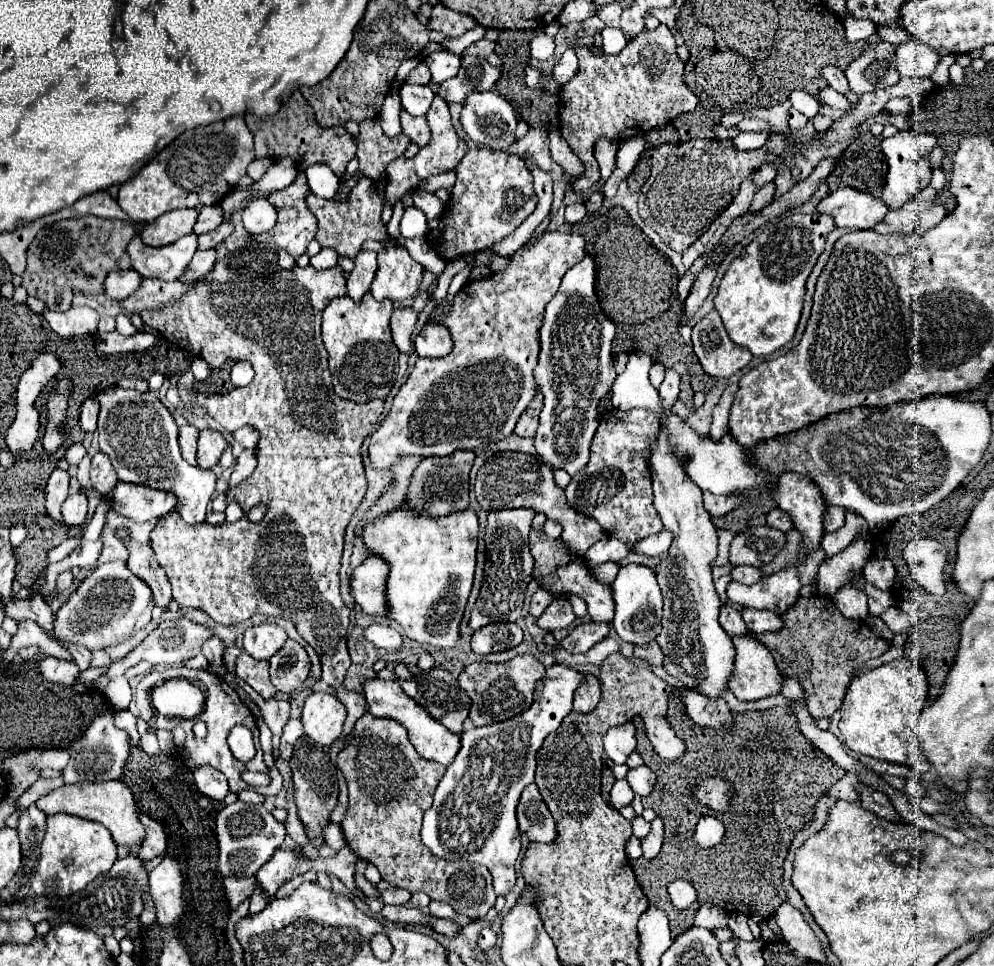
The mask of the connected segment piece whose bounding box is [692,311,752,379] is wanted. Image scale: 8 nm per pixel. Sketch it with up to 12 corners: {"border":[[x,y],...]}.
{"border":[[716,311],[692,329],[692,347],[714,379],[752,359],[730,341]]}

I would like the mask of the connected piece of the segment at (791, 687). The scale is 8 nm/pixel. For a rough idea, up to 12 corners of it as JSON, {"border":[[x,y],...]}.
{"border":[[784,677],[780,695],[786,699],[804,699],[802,687]]}

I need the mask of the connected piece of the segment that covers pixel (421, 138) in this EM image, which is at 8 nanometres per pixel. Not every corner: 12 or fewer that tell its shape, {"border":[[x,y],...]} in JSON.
{"border":[[404,109],[400,121],[404,133],[420,148],[430,141],[425,116]]}

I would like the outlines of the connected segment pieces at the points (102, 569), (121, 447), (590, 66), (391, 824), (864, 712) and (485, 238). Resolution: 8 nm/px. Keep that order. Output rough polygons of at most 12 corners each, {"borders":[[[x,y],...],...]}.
{"borders":[[[124,561],[100,565],[56,613],[90,651],[150,623],[154,597]],[[98,395],[100,451],[118,479],[174,493],[202,523],[212,471],[182,459],[158,395]],[[668,27],[592,57],[560,91],[560,133],[594,143],[642,137],[694,111]],[[364,713],[338,753],[342,831],[388,885],[472,921],[496,903],[484,865],[420,841],[446,767],[394,719]],[[908,657],[850,681],[840,731],[854,753],[930,763],[912,731],[928,679]],[[472,149],[426,239],[482,251],[534,209],[518,155]]]}

